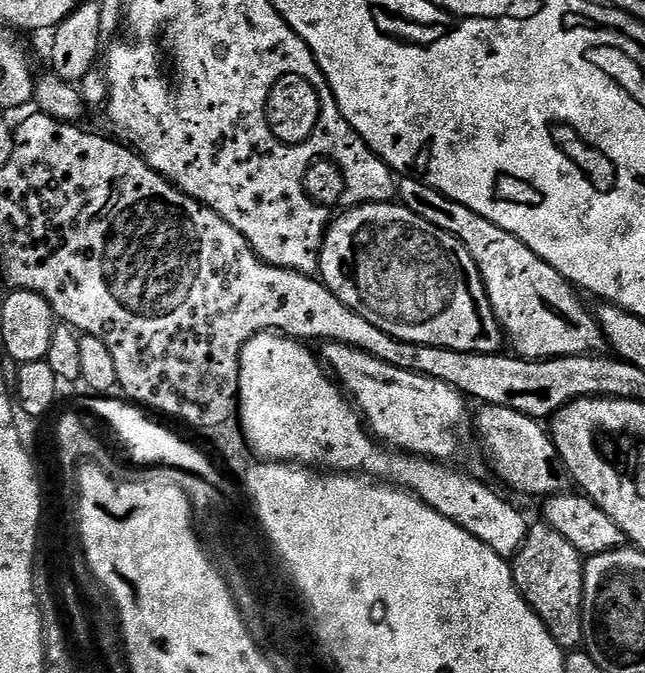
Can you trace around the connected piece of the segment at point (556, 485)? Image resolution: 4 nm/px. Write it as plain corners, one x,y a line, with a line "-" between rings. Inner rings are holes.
483,405
476,416
476,432
497,474
516,492
547,498
573,487
572,471
556,449
549,429
539,420
506,406

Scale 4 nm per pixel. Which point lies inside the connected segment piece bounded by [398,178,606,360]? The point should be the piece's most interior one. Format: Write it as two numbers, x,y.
538,309

